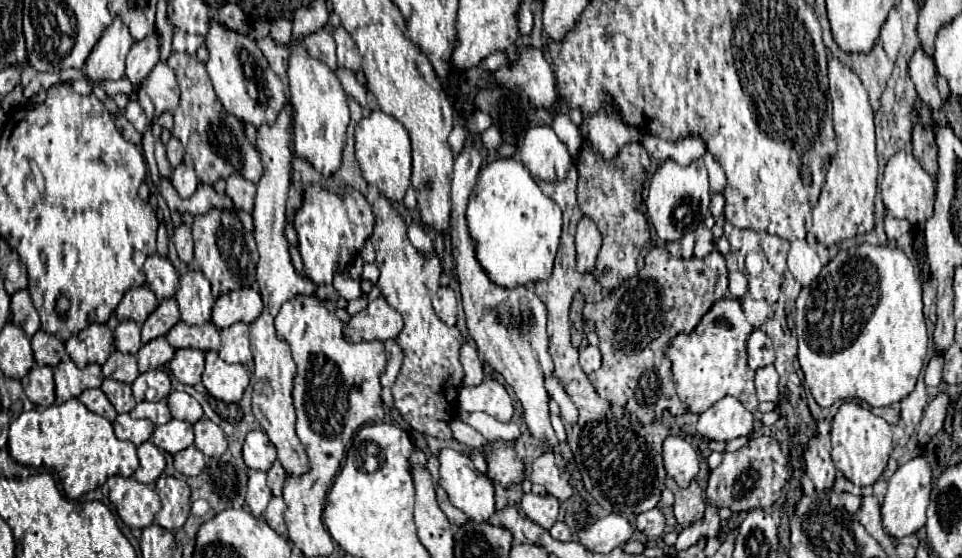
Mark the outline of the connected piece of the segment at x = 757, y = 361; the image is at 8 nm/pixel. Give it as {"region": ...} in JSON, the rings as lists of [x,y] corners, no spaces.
{"region":[[[754,329],[748,335],[746,351],[748,351],[750,369],[760,369],[760,367],[774,363],[774,347],[772,347],[770,339],[760,329]]]}

